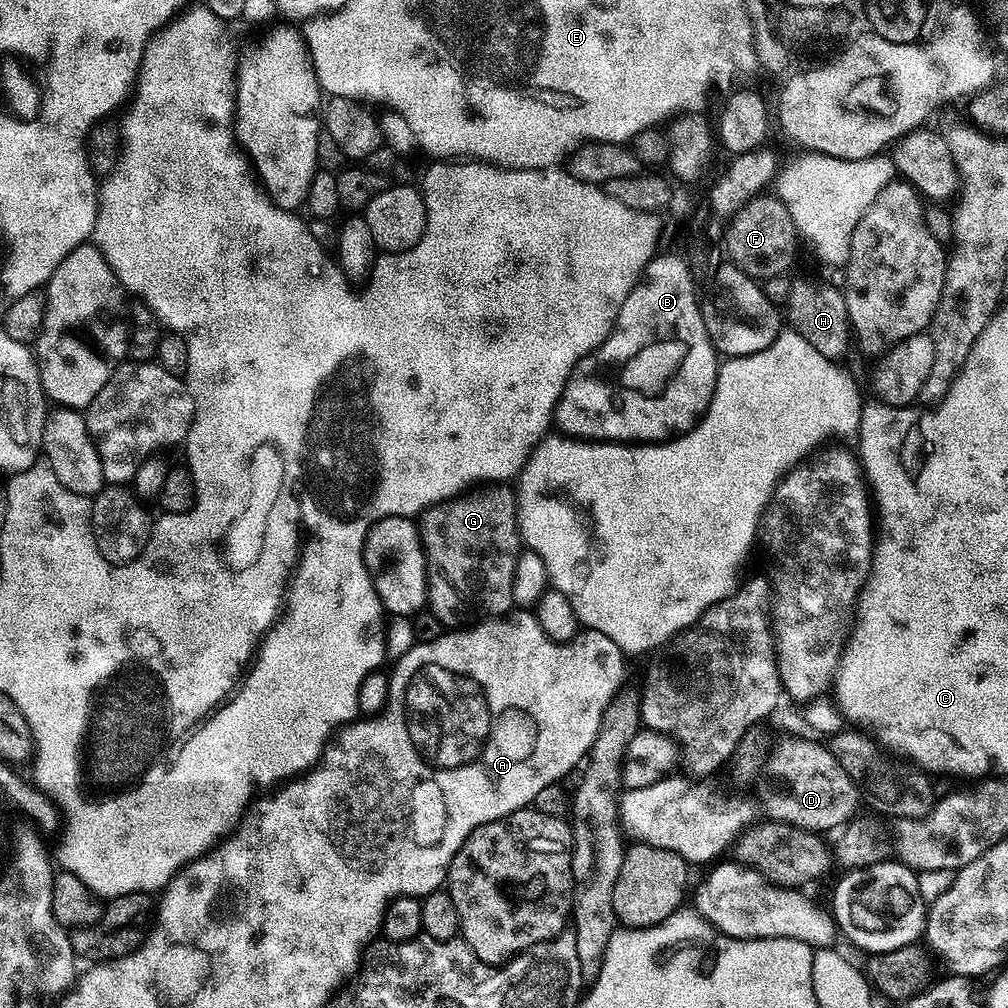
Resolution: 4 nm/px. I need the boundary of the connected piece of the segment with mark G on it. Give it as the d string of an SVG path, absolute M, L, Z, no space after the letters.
M484 486L480 490L480 496L460 494L434 504L418 520L428 575L426 604L448 630L507 616L514 608L514 566L522 551L520 527L516 524L516 493L508 486Z

